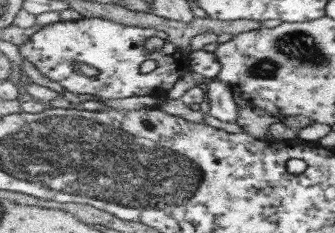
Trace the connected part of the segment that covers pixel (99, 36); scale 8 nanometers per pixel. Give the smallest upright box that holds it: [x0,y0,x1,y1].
[19,17,191,101]

